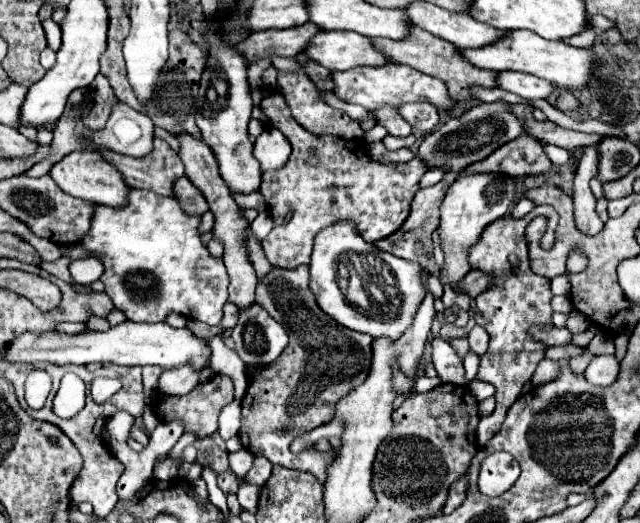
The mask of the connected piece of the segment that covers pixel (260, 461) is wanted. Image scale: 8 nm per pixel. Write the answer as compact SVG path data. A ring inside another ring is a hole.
M254 454L252 468L250 468L248 474L244 476L244 482L262 486L262 484L270 478L270 474L272 474L272 464L270 464L270 460L266 460L266 456L258 456L258 454Z

